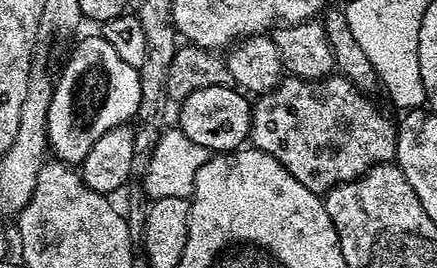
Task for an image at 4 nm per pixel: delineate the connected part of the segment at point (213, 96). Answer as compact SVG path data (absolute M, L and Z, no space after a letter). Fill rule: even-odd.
M211 85L207 89L195 89L195 93L176 108L176 126L191 137L195 145L203 145L210 153L232 153L248 140L251 129L253 103L244 98L248 99L236 86Z

